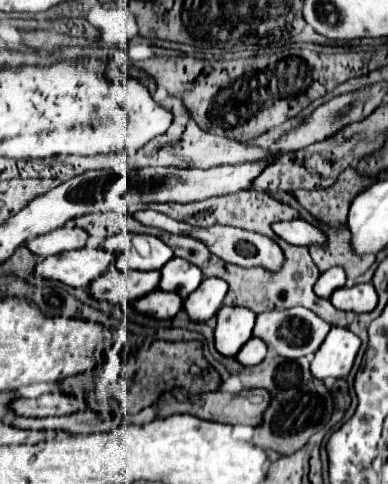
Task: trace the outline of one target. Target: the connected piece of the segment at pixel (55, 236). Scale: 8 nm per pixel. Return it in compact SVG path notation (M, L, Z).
M57 228L49 234L43 234L43 236L37 236L33 240L27 242L27 248L35 254L35 256L41 256L41 258L47 258L51 254L61 254L61 252L67 252L67 250L77 250L77 248L85 248L85 242L87 242L87 232L81 230L81 228Z

